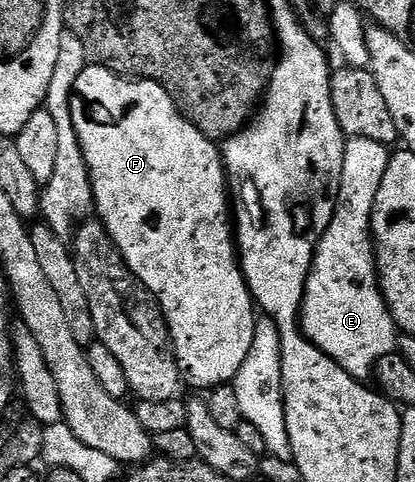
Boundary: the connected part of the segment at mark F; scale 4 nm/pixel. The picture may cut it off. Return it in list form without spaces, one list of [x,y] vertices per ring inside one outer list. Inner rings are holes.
[[[86,64],[85,69],[75,79],[71,103],[71,123],[75,123],[75,135],[79,137],[79,147],[83,151],[83,159],[87,163],[87,171],[91,175],[93,188],[93,204],[96,220],[107,231],[107,235],[121,252],[121,257],[133,276],[153,294],[161,307],[165,322],[169,324],[169,333],[173,337],[173,348],[177,351],[177,365],[186,386],[208,391],[219,385],[228,385],[239,375],[239,367],[243,367],[243,359],[247,359],[247,351],[251,351],[251,339],[255,339],[255,327],[259,320],[255,312],[255,302],[249,293],[249,285],[241,274],[241,262],[235,244],[235,225],[231,220],[231,190],[225,176],[225,163],[220,148],[189,122],[177,109],[177,104],[167,95],[167,91],[154,81],[142,81],[121,77],[112,73],[102,65]]]

